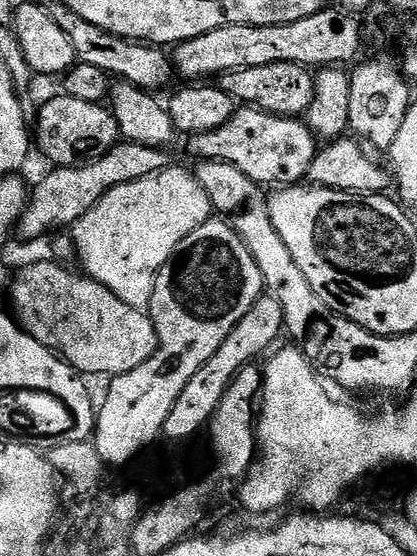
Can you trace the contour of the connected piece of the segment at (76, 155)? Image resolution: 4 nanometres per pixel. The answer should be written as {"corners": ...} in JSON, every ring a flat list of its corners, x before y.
{"corners":[[65,94,54,96,38,112,38,132,36,128,36,148,60,168,75,168,90,160,108,154,120,143,118,120,105,103,80,102]]}

